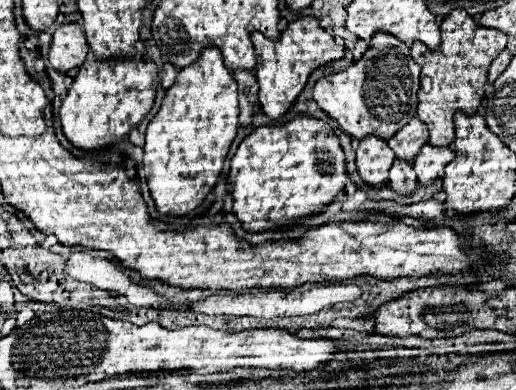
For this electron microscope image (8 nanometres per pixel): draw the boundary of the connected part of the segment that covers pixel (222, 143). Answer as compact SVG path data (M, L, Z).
M207 48L201 52L201 58L191 66L183 68L177 74L175 84L167 90L161 110L157 112L155 120L151 120L147 134L145 134L145 156L143 156L143 170L147 178L147 186L151 198L155 200L157 212L165 216L187 216L195 210L211 188L217 184L219 174L223 170L223 162L231 148L231 142L237 136L237 84L233 74L225 68L219 48Z

